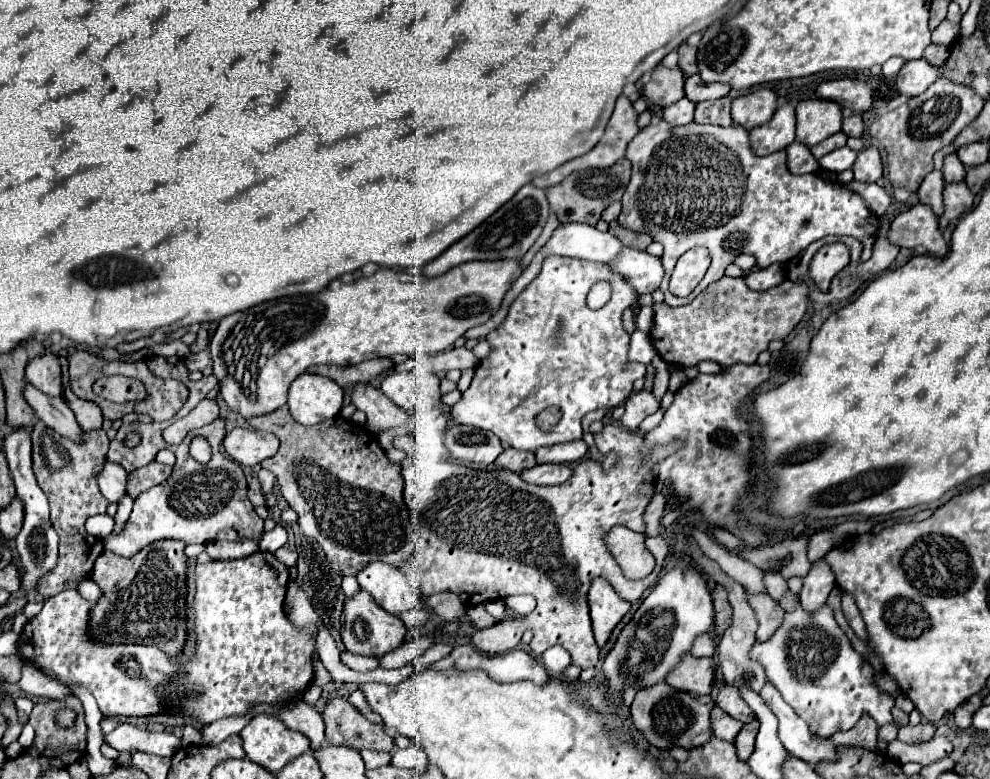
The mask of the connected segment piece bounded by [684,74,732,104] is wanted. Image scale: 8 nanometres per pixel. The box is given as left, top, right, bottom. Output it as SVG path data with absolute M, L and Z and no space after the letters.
M694 74L694 76L688 76L686 78L686 96L692 100L692 102L704 102L704 100L718 100L718 98L724 98L728 96L728 92L732 90L730 86L726 84L706 84L702 82L700 74Z

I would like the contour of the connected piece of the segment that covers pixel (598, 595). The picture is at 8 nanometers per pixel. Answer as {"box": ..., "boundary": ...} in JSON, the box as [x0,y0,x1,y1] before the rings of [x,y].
{"box":[588,578,630,648],"boundary":[[[596,578],[588,592],[588,604],[590,604],[590,618],[592,618],[596,644],[604,648],[616,624],[630,610],[630,602],[622,600],[614,592],[610,582],[606,582],[604,578]]]}

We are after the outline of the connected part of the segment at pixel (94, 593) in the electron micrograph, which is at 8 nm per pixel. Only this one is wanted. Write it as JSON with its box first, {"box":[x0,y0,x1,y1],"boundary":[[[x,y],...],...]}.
{"box":[76,580,102,604],"boundary":[[[82,580],[80,584],[78,584],[78,588],[76,588],[78,592],[80,592],[80,596],[82,598],[86,598],[90,604],[96,604],[98,602],[98,598],[102,596],[102,590],[92,582],[92,580]]]}

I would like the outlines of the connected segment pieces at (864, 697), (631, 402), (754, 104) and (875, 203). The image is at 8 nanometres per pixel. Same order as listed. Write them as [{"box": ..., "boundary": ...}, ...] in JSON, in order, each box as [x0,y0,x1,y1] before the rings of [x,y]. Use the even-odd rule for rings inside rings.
[{"box":[750,602,898,738],"boundary":[[[798,602],[792,612],[784,614],[782,626],[772,638],[754,642],[750,658],[764,666],[768,682],[778,688],[782,698],[808,722],[810,732],[816,736],[828,738],[834,732],[850,730],[864,712],[870,714],[878,726],[898,724],[890,714],[894,698],[874,684],[874,668],[852,648],[828,606],[806,614]]]},{"box":[620,390,660,430],"boundary":[[[640,390],[640,392],[634,392],[634,394],[626,400],[624,408],[626,408],[626,412],[624,412],[624,416],[620,418],[620,424],[624,424],[624,426],[630,428],[630,430],[638,430],[640,422],[642,422],[646,416],[654,414],[654,412],[660,408],[660,404],[658,404],[656,398],[652,396],[652,392]]]},{"box":[732,88,776,130],"boundary":[[[760,88],[738,96],[732,100],[732,120],[734,124],[752,130],[766,124],[776,112],[776,92],[770,88]]]},{"box":[850,182,892,216],"boundary":[[[850,182],[850,188],[856,192],[856,194],[862,194],[862,198],[866,198],[866,204],[878,214],[878,216],[884,216],[888,206],[892,204],[892,198],[890,194],[878,186],[878,184],[864,184],[864,182]]]}]

